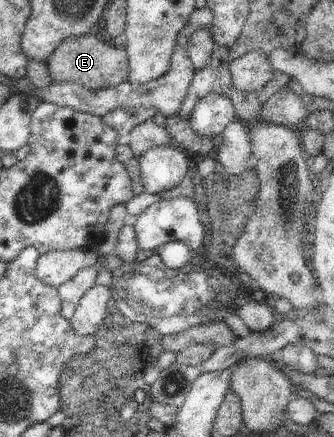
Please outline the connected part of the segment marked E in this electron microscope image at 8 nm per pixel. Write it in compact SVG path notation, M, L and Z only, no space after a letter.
M95 31L66 38L45 63L53 83L79 84L92 91L108 89L127 81L130 71L127 51L113 47L112 42L97 40Z

